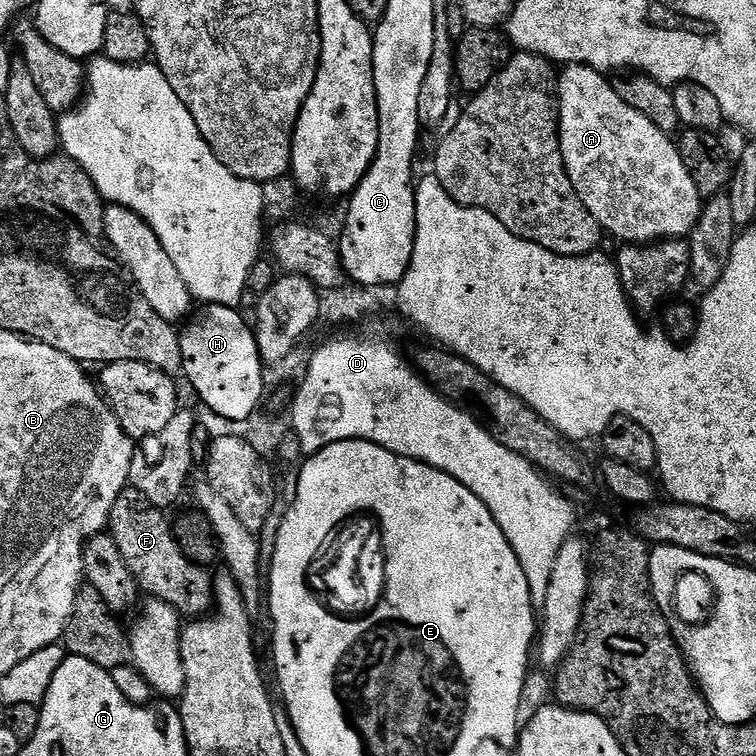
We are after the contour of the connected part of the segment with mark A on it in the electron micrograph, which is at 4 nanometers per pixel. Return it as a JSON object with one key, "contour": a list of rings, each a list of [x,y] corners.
{"contour":[[[585,64],[567,65],[559,73],[558,91],[560,94],[560,145],[562,146],[564,165],[570,174],[570,182],[574,182],[574,190],[578,190],[578,198],[582,198],[586,210],[590,210],[590,214],[594,214],[594,218],[598,218],[601,229],[607,235],[609,232],[610,235],[617,236],[624,244],[651,244],[662,240],[679,240],[687,237],[700,217],[702,198],[698,194],[698,186],[694,186],[694,178],[690,176],[690,170],[683,165],[677,141],[650,122],[641,111],[634,110],[633,106],[622,102],[615,83],[605,73],[594,70],[590,66]]]}

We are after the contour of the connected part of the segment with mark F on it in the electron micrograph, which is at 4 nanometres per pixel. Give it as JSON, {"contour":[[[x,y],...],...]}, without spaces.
{"contour":[[[131,486],[122,490],[108,515],[107,535],[114,538],[122,558],[145,597],[161,600],[184,618],[203,618],[213,611],[213,577],[207,567],[190,562],[176,541],[176,533],[165,513],[155,508],[141,492]]]}

